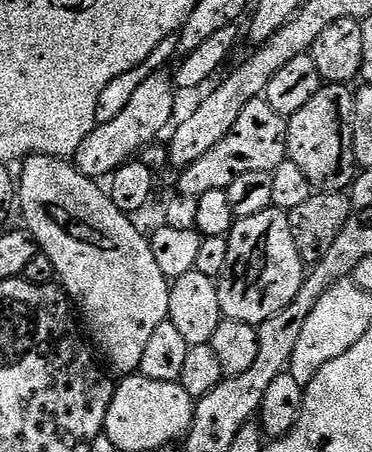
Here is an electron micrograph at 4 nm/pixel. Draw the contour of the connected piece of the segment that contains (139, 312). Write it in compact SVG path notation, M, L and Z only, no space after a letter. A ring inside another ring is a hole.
M47 155L40 164L25 163L21 170L20 176L18 172L18 204L20 200L20 212L24 215L23 227L36 240L36 247L46 258L50 258L50 262L56 271L55 279L58 281L59 287L63 288L69 301L78 309L79 319L82 321L83 327L91 328L92 336L96 336L99 341L100 348L107 353L111 361L116 364L116 368L120 369L122 377L131 376L140 372L140 363L142 356L149 345L150 338L154 335L154 330L161 326L168 318L168 307L170 306L170 294L168 289L170 281L162 274L162 269L158 266L158 261L154 259L154 250L152 249L152 241L147 235L143 236L138 229L132 225L133 217L116 208L111 200L109 193L99 188L97 181L91 176L84 176L77 171L75 165L67 159L57 158L53 155Z

